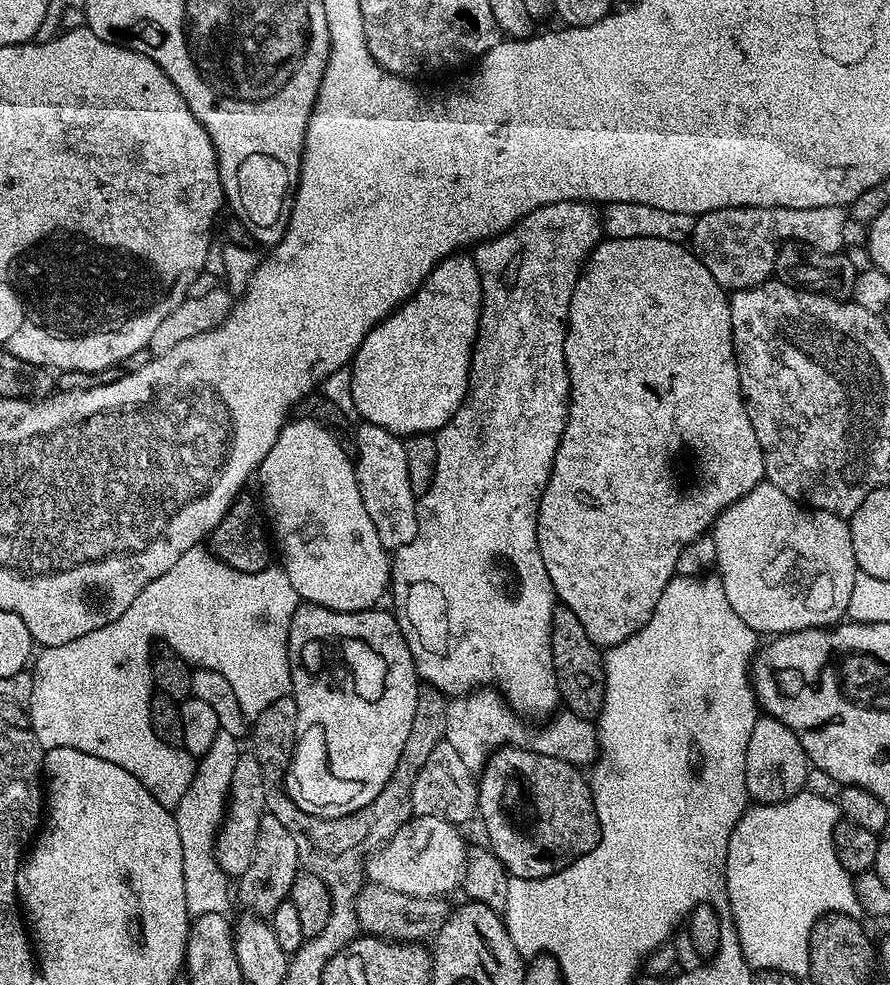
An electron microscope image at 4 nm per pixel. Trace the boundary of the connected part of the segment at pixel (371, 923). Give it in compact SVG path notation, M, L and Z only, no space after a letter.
M368 882L356 899L356 923L359 931L369 936L401 942L428 942L442 930L450 911L448 902L444 898L398 894L398 890L386 890L386 886Z

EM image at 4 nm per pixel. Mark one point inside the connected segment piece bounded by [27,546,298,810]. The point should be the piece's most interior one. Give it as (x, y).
(94, 694)

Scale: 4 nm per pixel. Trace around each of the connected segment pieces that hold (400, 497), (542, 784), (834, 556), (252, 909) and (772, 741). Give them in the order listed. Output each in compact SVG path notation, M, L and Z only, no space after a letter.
M361 423L359 427L354 451L358 490L362 494L362 502L366 502L366 514L374 518L374 530L378 530L382 546L395 550L409 544L418 534L418 498L410 490L410 470L406 470L404 440L393 432L382 430L382 426Z
M527 750L513 758L508 781L496 796L496 808L484 816L490 851L503 862L509 877L537 880L553 876L600 842L592 790L585 773L580 772L577 765Z
M767 482L754 486L754 490L750 490L750 494L746 494L738 502L729 506L726 511L720 513L716 523L710 529L710 535L714 538L714 546L716 547L715 567L720 568L718 579L726 590L726 598L730 601L730 606L734 606L734 614L738 614L738 618L742 618L742 622L746 622L746 626L750 626L758 634L764 634L764 632L783 634L807 628L827 628L841 623L850 606L850 593L854 590L854 578L858 571L854 558L852 535L848 526L849 521L845 517L835 516L832 512L805 506L803 503L794 501L786 494L782 494L782 490L778 490L778 486Z
M270 814L264 815L258 828L258 842L254 844L254 858L250 858L250 866L238 878L240 884L240 900L249 913L260 918L271 917L282 901L289 899L294 886L296 873L301 871L298 858L298 845L294 837L286 831L286 826L278 822Z
M757 715L754 722L754 730L750 733L750 746L746 746L746 786L748 795L758 804L777 804L783 800L789 800L796 792L805 787L808 780L808 768L810 761L799 738L778 718L773 716Z

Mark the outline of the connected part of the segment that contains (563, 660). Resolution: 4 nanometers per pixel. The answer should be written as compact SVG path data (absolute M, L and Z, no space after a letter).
M553 607L550 650L563 707L576 716L599 717L600 708L604 705L604 658L601 649L586 634L582 622L578 622L574 610Z

